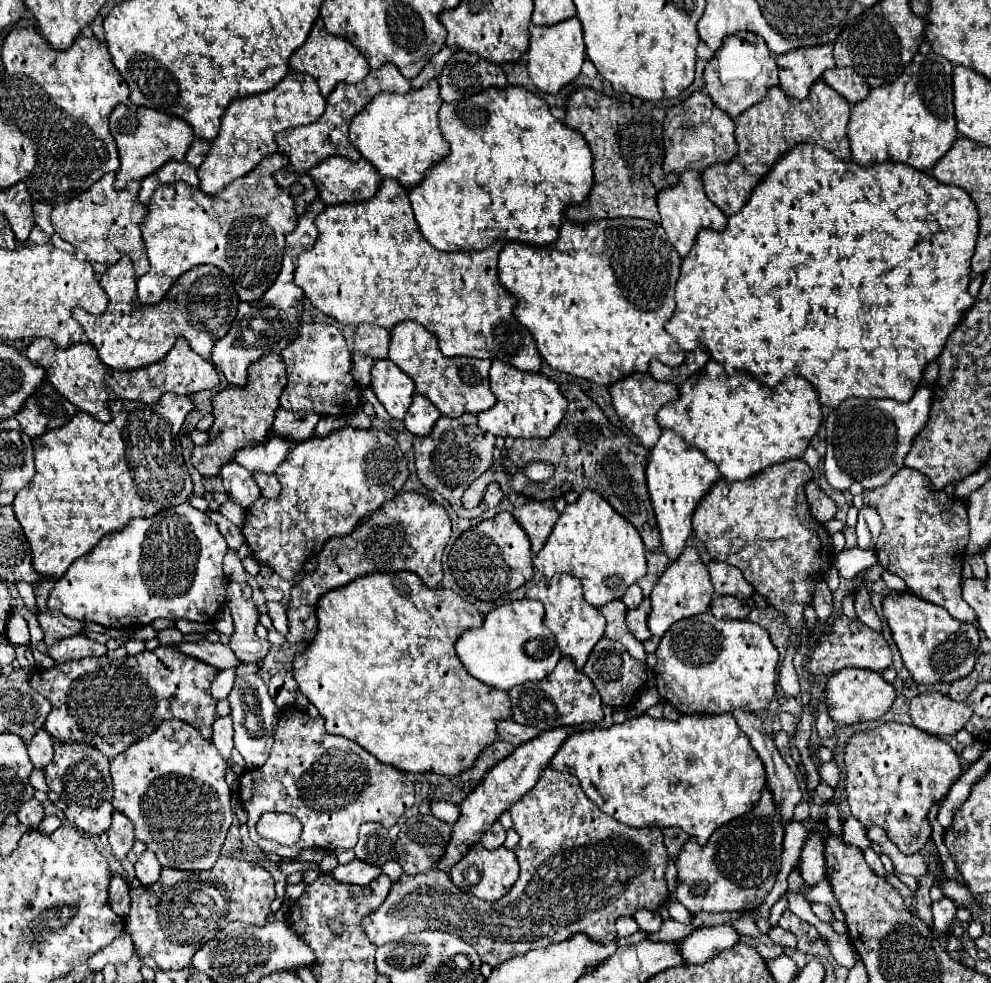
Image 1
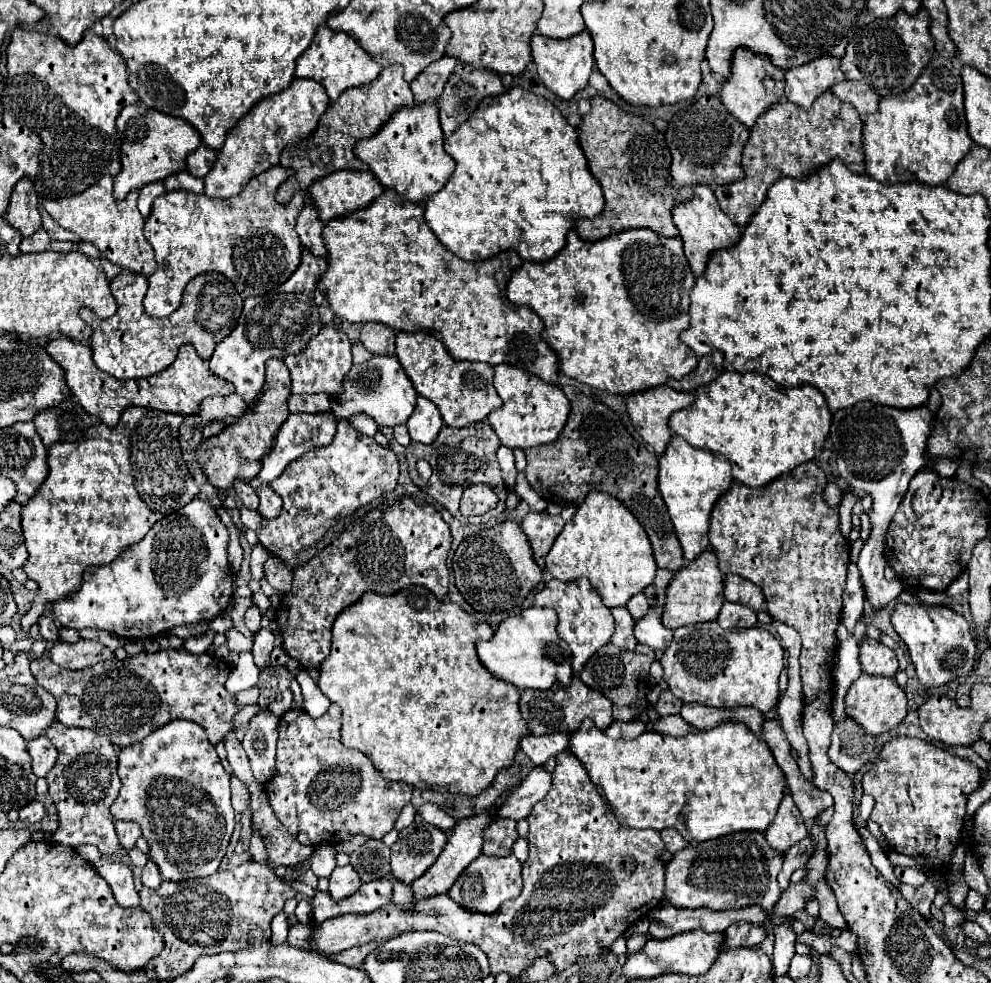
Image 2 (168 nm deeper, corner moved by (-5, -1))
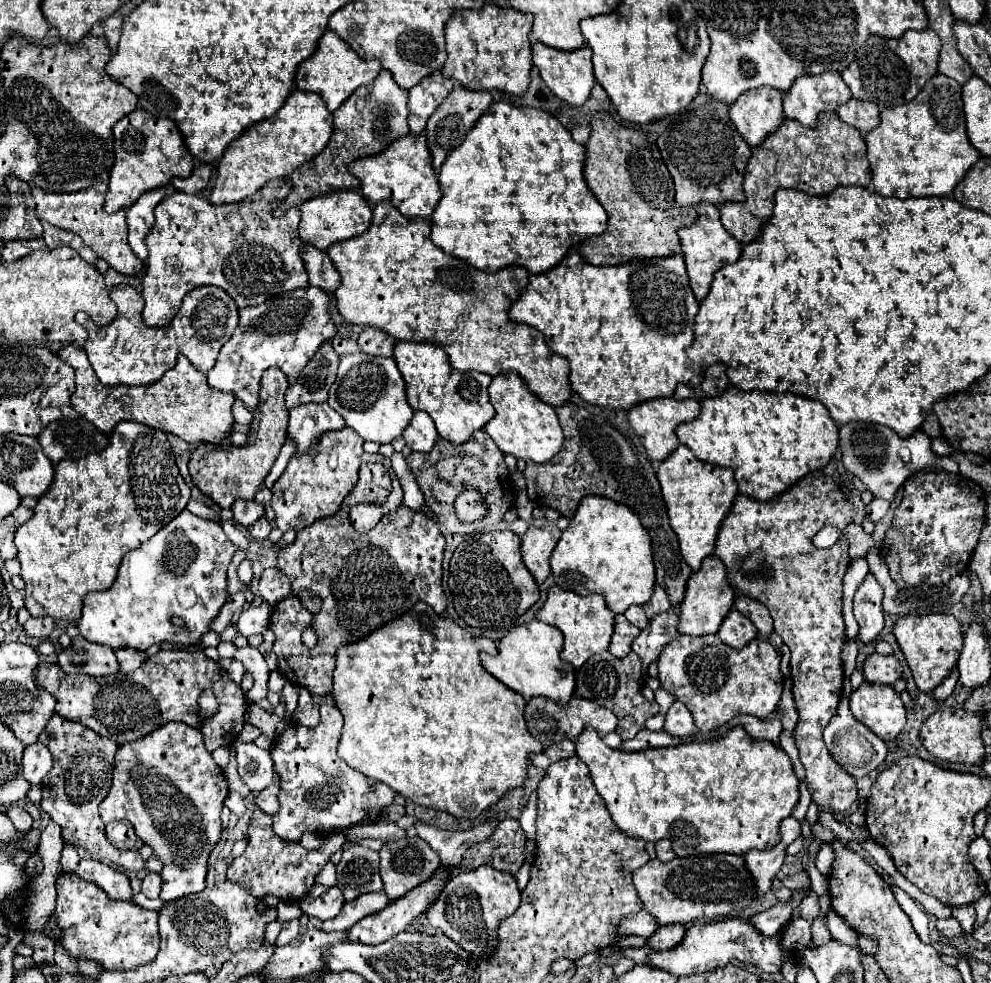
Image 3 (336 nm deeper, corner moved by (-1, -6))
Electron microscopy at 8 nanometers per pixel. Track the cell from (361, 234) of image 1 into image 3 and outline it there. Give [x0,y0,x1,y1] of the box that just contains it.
[326,201,570,405]

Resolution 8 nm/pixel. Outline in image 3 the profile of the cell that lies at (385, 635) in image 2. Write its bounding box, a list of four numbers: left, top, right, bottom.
[332,601,544,817]

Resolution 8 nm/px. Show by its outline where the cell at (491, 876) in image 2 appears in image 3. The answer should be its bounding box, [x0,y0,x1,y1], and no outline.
[426,867,520,957]

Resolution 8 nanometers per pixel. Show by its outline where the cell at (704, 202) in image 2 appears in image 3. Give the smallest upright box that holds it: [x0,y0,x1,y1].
[678,203,742,301]

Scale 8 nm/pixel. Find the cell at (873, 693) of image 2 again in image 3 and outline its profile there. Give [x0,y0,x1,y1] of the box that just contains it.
[850,683,906,741]

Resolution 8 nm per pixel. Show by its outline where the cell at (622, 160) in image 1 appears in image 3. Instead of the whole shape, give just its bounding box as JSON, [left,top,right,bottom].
[576,111,698,265]

